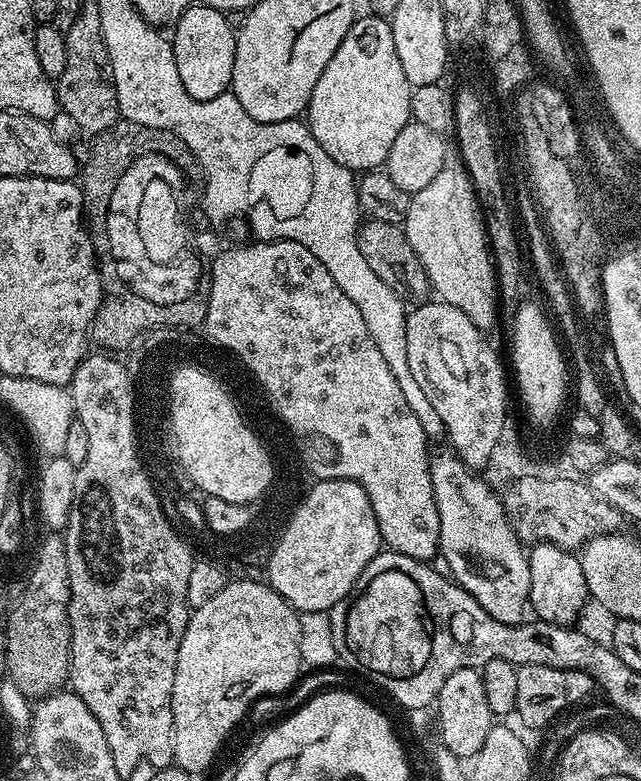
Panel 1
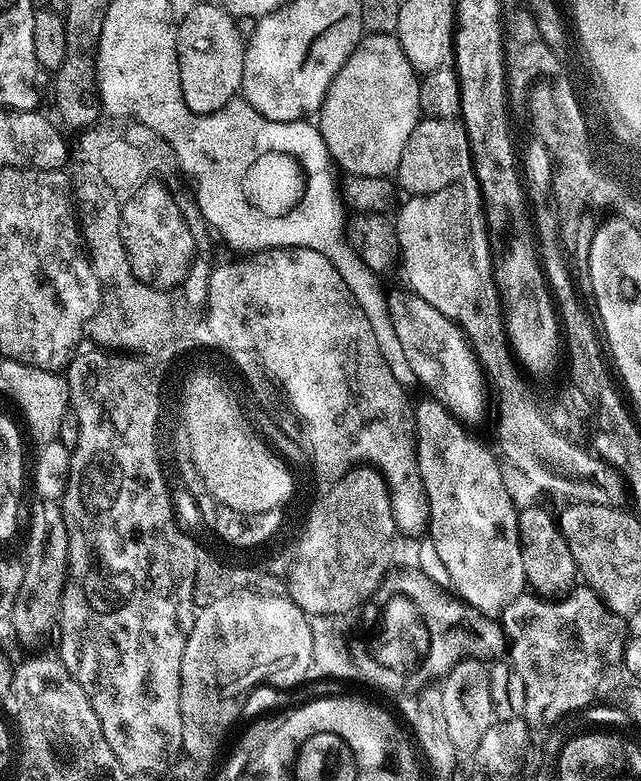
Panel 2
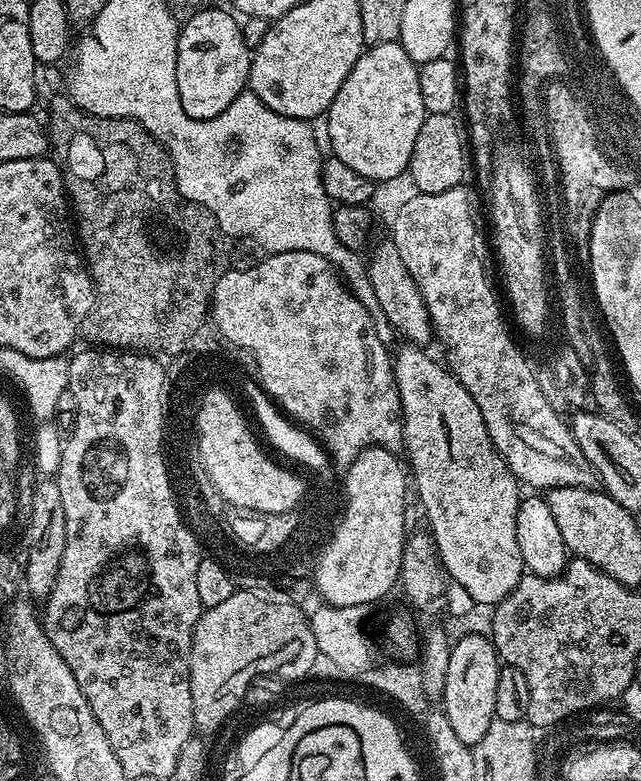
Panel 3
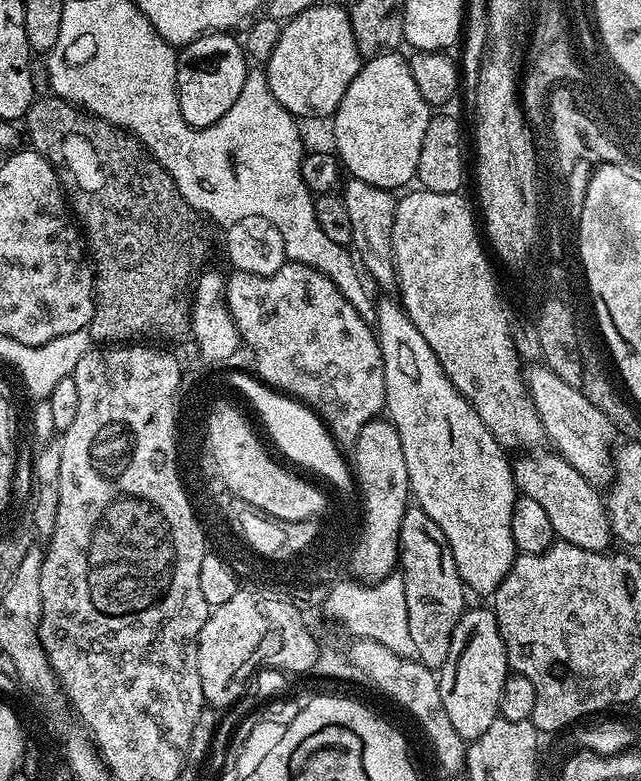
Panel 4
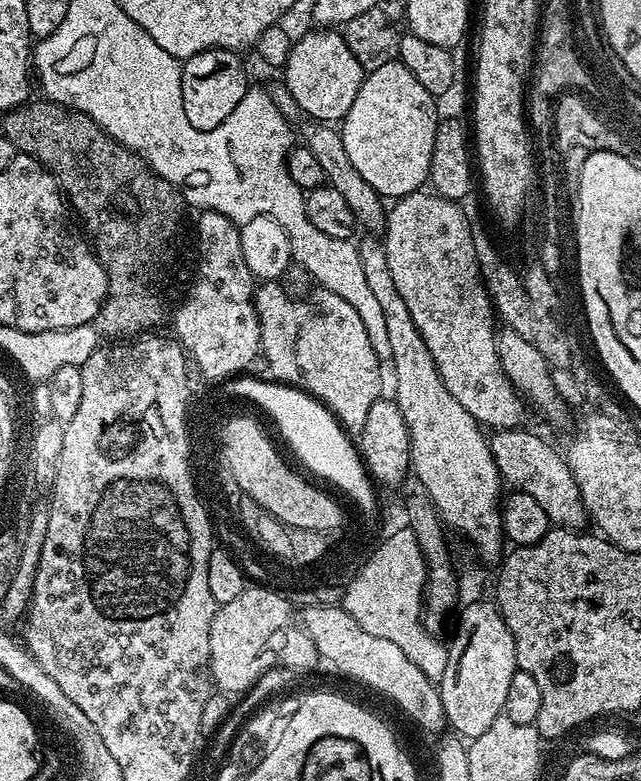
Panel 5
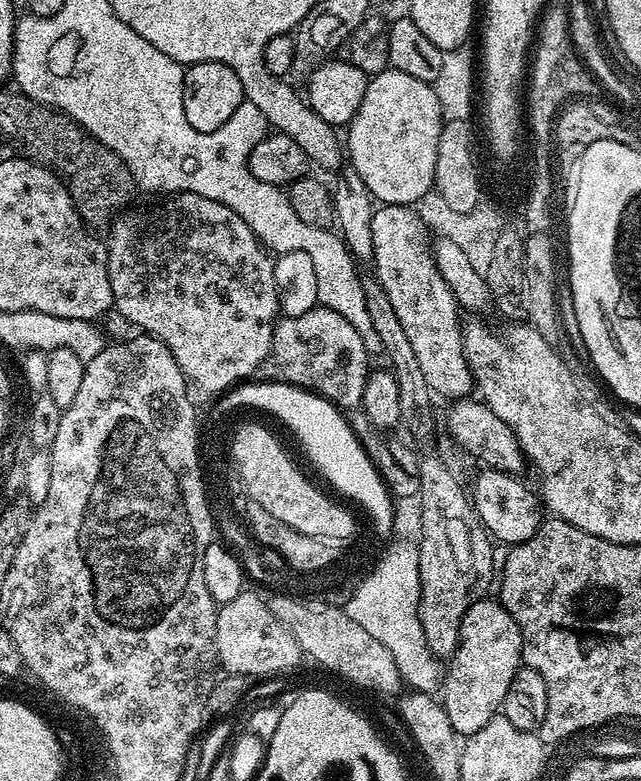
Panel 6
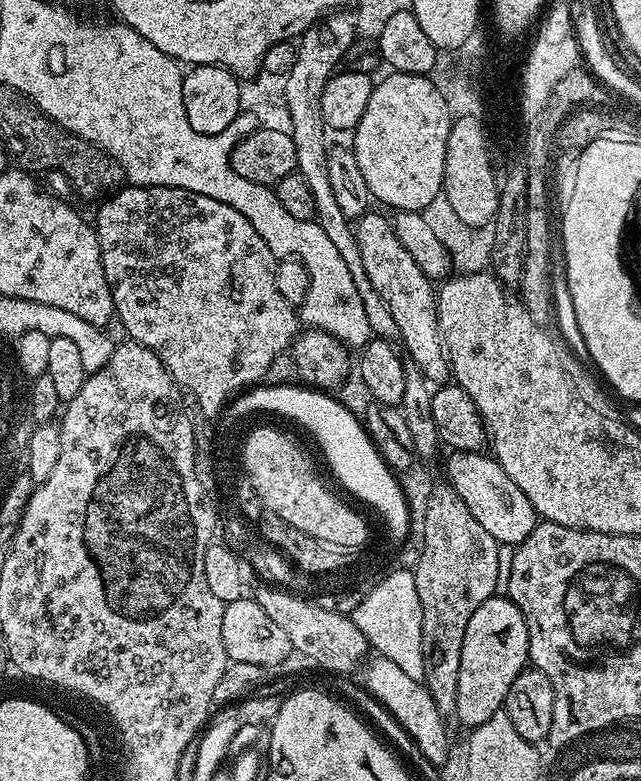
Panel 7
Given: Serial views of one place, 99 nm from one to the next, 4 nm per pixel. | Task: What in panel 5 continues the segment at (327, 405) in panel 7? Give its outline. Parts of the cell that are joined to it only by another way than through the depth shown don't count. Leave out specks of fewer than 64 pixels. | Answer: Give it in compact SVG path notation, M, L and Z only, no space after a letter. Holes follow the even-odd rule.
M242 376L240 386L244 388L242 392L252 394L254 400L258 400L274 414L274 418L278 420L275 431L278 434L286 434L286 438L294 446L291 455L299 459L312 473L324 478L356 502L357 508L362 513L372 513L376 506L374 482L364 467L359 449L353 441L352 443L349 441L351 440L349 435L337 422L333 413L323 403L292 385L265 380Z

